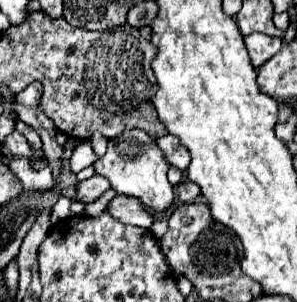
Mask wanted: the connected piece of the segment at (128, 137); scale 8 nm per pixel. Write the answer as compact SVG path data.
M125 129L119 137L109 139L107 153L93 163L93 169L95 173L107 177L117 193L137 197L153 211L165 211L173 203L173 185L167 179L169 165L157 143L141 129Z

